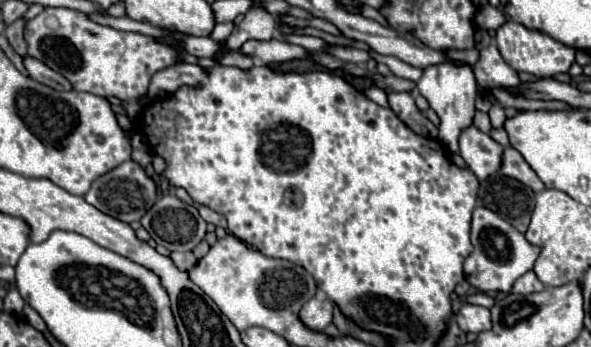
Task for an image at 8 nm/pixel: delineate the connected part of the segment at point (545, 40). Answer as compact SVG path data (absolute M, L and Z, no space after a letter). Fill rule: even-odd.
M507 20L501 28L497 28L497 34L495 34L495 42L497 42L497 48L503 56L503 60L517 72L527 72L527 74L533 74L533 76L539 76L539 78L549 78L549 76L555 76L559 72L567 72L571 68L571 64L575 62L575 50L553 40L551 36L547 34L541 34L541 32L533 32L513 20Z

